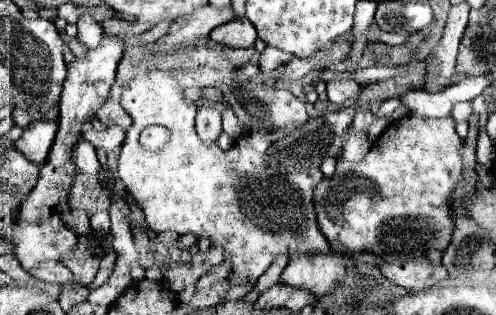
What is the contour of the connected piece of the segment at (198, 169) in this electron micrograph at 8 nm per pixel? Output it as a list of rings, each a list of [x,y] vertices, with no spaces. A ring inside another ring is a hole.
[[[164,71],[134,79],[122,93],[122,107],[134,123],[120,151],[118,175],[142,207],[152,231],[192,233],[222,247],[226,261],[232,265],[228,277],[232,285],[256,281],[280,253],[312,255],[312,241],[318,241],[314,187],[322,179],[320,169],[292,177],[272,177],[264,165],[266,149],[298,129],[294,128],[298,121],[292,119],[302,119],[302,111],[292,113],[292,107],[288,107],[288,113],[282,113],[282,121],[290,127],[288,131],[246,133],[228,151],[222,151],[216,143],[204,143],[198,137],[194,129],[196,103],[186,101],[184,89]],[[148,125],[164,125],[172,131],[172,139],[164,149],[146,151],[140,147],[138,135]]]

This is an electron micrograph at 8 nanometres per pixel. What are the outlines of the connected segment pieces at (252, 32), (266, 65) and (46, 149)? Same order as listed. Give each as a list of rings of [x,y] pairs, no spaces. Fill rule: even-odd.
[[[232,19],[210,33],[210,39],[228,47],[252,47],[258,39],[254,25],[248,19]]]
[[[266,47],[266,51],[262,51],[260,69],[262,69],[262,71],[272,71],[276,65],[280,65],[280,63],[284,63],[284,61],[290,61],[290,59],[292,59],[290,53],[284,53],[284,51],[276,51],[276,49]]]
[[[36,121],[30,123],[22,137],[16,141],[18,151],[22,151],[26,155],[28,161],[42,165],[50,153],[50,147],[54,143],[54,135],[56,135],[58,123],[56,121]]]

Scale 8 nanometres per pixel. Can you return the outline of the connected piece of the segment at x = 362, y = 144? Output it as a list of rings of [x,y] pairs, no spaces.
[[[352,135],[352,137],[348,137],[346,143],[344,143],[340,159],[342,159],[342,161],[350,161],[350,163],[362,161],[364,155],[370,151],[370,147],[372,147],[372,143],[368,141],[368,137],[356,137],[356,135]]]

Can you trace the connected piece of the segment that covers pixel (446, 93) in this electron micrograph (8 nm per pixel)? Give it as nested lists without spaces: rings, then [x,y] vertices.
[[[452,85],[440,93],[428,93],[424,89],[414,89],[414,91],[404,93],[400,99],[402,105],[410,110],[407,115],[414,114],[438,119],[438,117],[448,117],[452,107],[460,103],[458,93],[460,93],[458,85]]]

